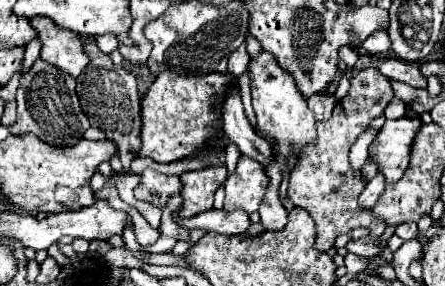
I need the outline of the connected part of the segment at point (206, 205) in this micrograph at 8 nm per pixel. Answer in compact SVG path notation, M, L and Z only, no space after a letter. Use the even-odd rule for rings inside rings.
M225 166L203 168L203 170L181 174L183 204L181 204L179 216L189 218L189 216L195 216L199 212L211 210L213 208L213 196L217 192L217 188L225 182L225 178L227 178Z

